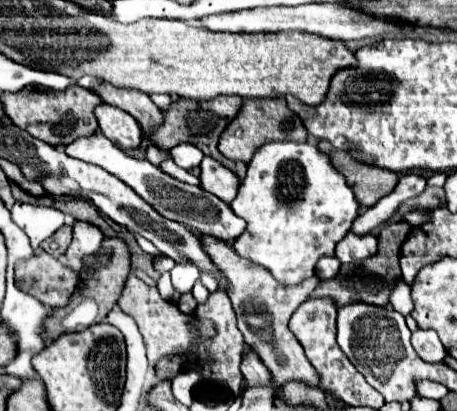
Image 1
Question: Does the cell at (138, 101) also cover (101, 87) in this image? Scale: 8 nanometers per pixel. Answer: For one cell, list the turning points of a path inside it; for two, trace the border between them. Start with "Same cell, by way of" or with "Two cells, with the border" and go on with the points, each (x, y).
Same cell, by way of (120, 102)

